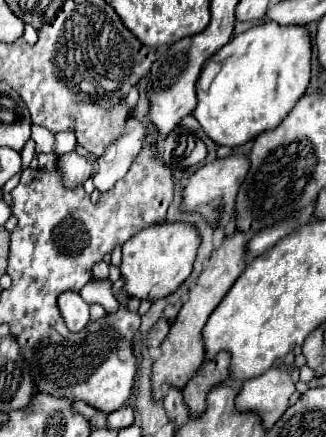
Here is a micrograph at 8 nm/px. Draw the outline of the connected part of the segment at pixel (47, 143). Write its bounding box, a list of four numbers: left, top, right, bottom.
[31,125,55,155]

